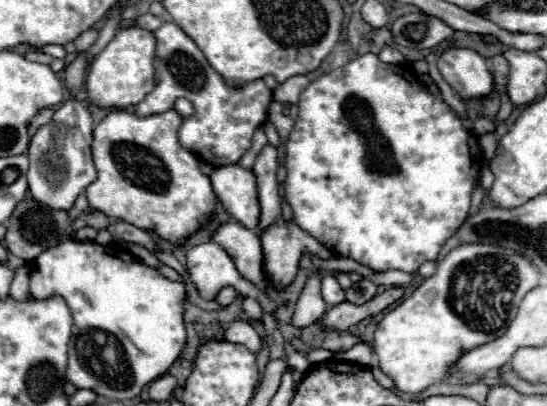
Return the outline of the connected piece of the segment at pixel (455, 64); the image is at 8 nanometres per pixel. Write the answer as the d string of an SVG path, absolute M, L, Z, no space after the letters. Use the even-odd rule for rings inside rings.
M449 48L439 56L437 68L461 98L487 98L493 92L493 74L475 50Z

